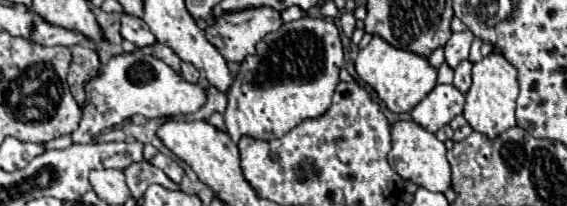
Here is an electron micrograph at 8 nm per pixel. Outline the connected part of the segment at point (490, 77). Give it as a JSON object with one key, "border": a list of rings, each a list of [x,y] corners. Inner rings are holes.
{"border":[[[488,54],[472,68],[472,86],[466,92],[464,118],[476,130],[488,138],[516,126],[516,98],[518,98],[518,72],[502,54]]]}

